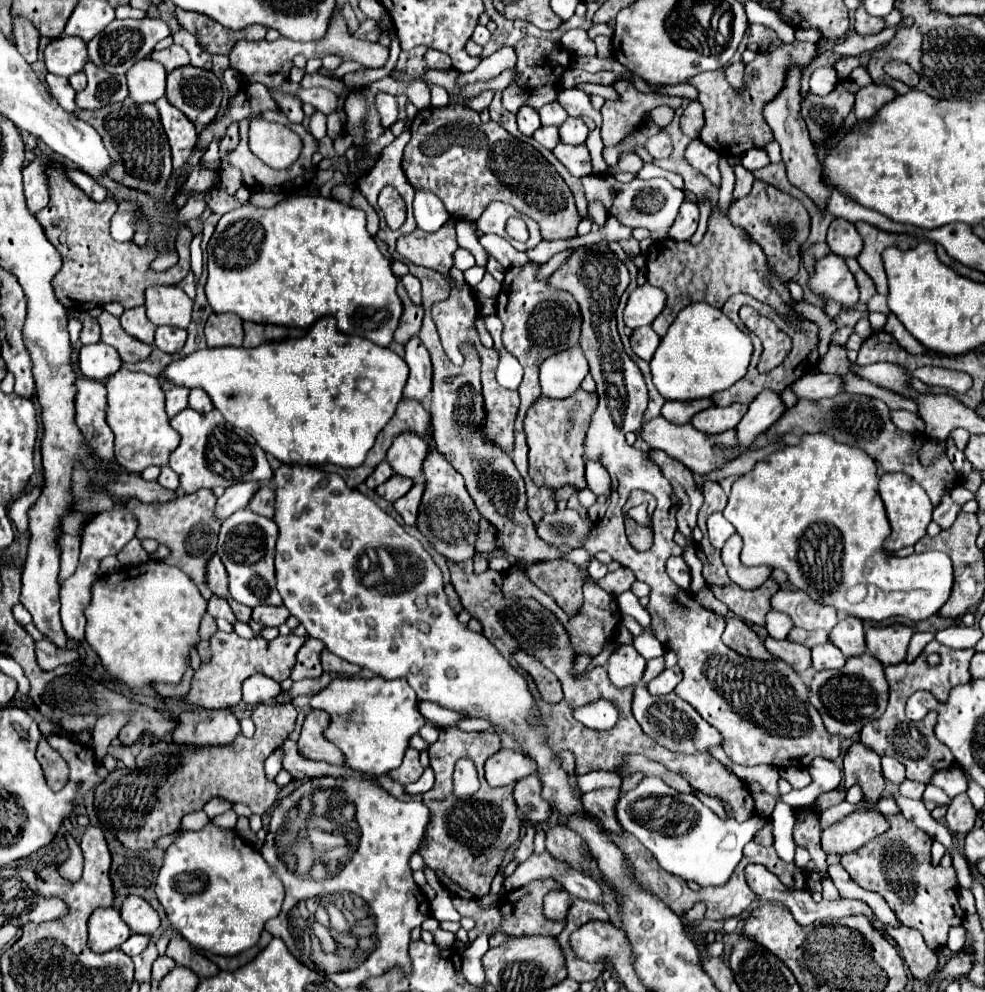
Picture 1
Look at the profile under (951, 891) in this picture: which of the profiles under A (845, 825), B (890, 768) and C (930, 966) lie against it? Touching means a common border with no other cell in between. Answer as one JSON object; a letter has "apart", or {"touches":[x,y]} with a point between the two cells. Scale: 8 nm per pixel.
{"A":{"touches":[871,839]},"B":"apart","C":{"touches":[922,937]}}

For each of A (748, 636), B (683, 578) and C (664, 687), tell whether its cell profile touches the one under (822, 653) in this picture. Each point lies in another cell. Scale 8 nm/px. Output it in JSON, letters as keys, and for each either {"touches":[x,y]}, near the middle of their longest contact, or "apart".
{"A":"apart","B":"apart","C":"apart"}

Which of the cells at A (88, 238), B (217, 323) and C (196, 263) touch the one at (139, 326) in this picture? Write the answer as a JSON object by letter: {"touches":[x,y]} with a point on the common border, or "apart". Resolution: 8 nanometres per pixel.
{"A":{"touches":[134,306]},"B":"apart","C":"apart"}

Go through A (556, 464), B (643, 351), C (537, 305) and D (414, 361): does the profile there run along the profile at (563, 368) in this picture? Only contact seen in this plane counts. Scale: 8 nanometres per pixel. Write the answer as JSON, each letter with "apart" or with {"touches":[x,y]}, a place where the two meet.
{"A":{"touches":[559,398]},"B":"apart","C":{"touches":[545,359]},"D":"apart"}

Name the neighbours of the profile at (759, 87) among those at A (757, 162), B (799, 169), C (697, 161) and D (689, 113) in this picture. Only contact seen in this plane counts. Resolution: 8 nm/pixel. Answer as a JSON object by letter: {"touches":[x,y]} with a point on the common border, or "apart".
{"A":{"touches":[752,148]},"B":{"touches":[774,98]},"C":{"touches":[709,146]},"D":{"touches":[702,118]}}

